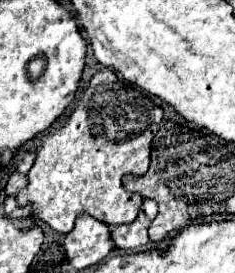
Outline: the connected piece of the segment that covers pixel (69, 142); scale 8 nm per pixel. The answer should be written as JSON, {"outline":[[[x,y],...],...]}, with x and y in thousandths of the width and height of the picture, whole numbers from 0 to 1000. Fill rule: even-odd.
{"outline":[[[430,253],[421,267],[396,275],[379,319],[362,326],[294,443],[251,480],[234,480],[217,502],[200,502],[183,531],[157,546],[157,582],[132,626],[115,634],[123,678],[81,700],[72,744],[81,751],[140,744],[149,795],[191,810],[217,839],[251,853],[302,846],[319,795],[362,773],[396,788],[404,802],[464,817],[464,824],[557,817],[583,795],[609,729],[591,707],[532,700],[515,648],[532,634],[609,641],[634,619],[643,516],[677,473],[685,436],[694,436],[694,399],[668,392],[600,326],[515,297],[472,253]]]}

